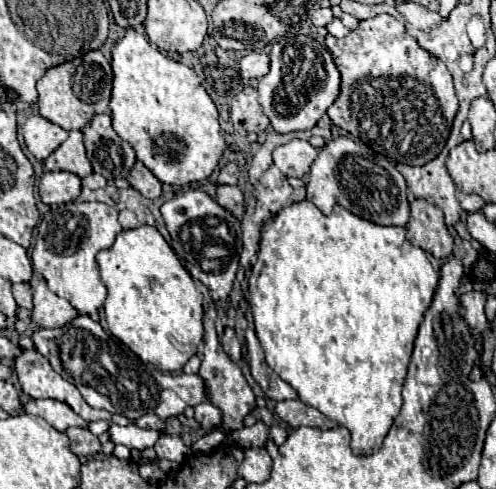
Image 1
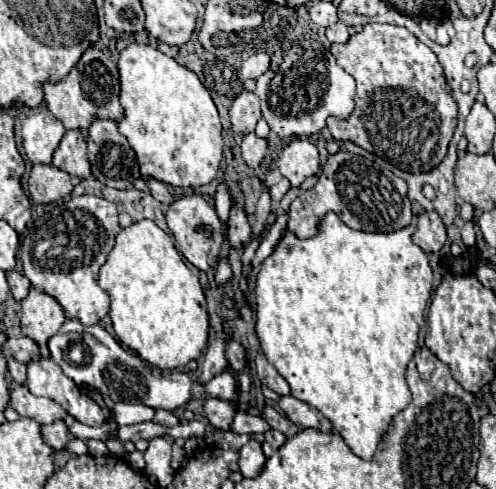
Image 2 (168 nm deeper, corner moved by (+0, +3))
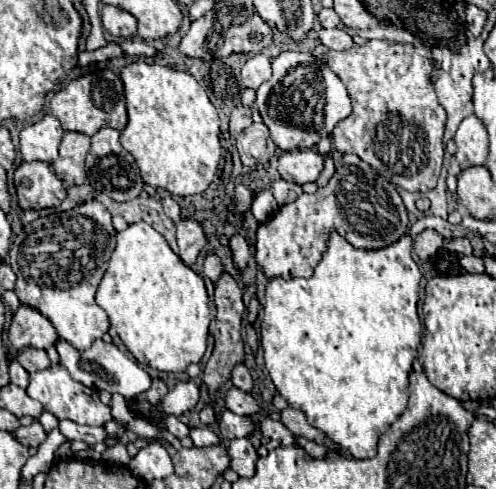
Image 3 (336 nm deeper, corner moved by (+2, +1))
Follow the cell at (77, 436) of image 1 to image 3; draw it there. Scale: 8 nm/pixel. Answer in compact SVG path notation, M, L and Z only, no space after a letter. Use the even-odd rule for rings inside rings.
M33 421L29 427L19 427L13 431L13 435L25 445L25 447L39 447L47 439L47 431L39 421Z

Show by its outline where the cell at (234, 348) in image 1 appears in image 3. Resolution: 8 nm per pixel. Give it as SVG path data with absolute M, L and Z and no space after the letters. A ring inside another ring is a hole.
M239 363L237 367L233 367L233 371L231 371L231 383L233 383L237 389L251 391L251 387L253 387L253 379L251 379L249 369L247 369L243 363Z

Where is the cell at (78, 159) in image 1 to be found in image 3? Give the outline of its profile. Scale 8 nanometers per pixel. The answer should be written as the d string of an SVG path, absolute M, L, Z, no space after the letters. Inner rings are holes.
M65 133L59 145L59 159L53 163L53 171L67 185L81 185L87 177L85 155L89 151L89 135Z

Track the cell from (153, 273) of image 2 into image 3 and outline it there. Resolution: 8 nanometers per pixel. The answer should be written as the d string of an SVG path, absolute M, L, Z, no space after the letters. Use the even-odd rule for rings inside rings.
M145 221L117 233L117 247L95 299L107 311L123 345L141 365L179 373L205 355L211 321L205 283L173 253L167 239Z

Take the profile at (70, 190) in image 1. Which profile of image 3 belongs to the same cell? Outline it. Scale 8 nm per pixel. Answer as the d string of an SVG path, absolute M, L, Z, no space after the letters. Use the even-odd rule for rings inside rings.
M43 161L21 163L15 171L15 187L23 211L57 207L67 197L63 181Z

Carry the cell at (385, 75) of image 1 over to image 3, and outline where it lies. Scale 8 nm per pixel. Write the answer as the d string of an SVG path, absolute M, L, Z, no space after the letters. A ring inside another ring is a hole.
M381 39L353 45L341 53L317 45L313 55L341 77L353 103L353 113L331 133L333 147L339 153L355 153L391 183L411 193L431 191L437 185L443 165L443 131L447 115L435 93L429 57L421 53L415 55L411 43Z

